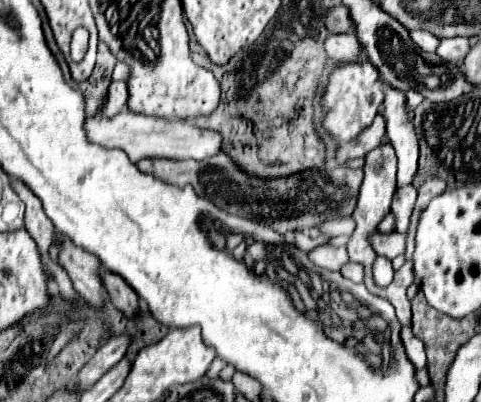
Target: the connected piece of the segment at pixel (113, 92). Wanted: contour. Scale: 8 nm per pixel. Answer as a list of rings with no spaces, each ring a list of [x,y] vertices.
[[[111,81],[105,101],[101,105],[101,117],[115,117],[127,105],[127,87],[125,81]]]

